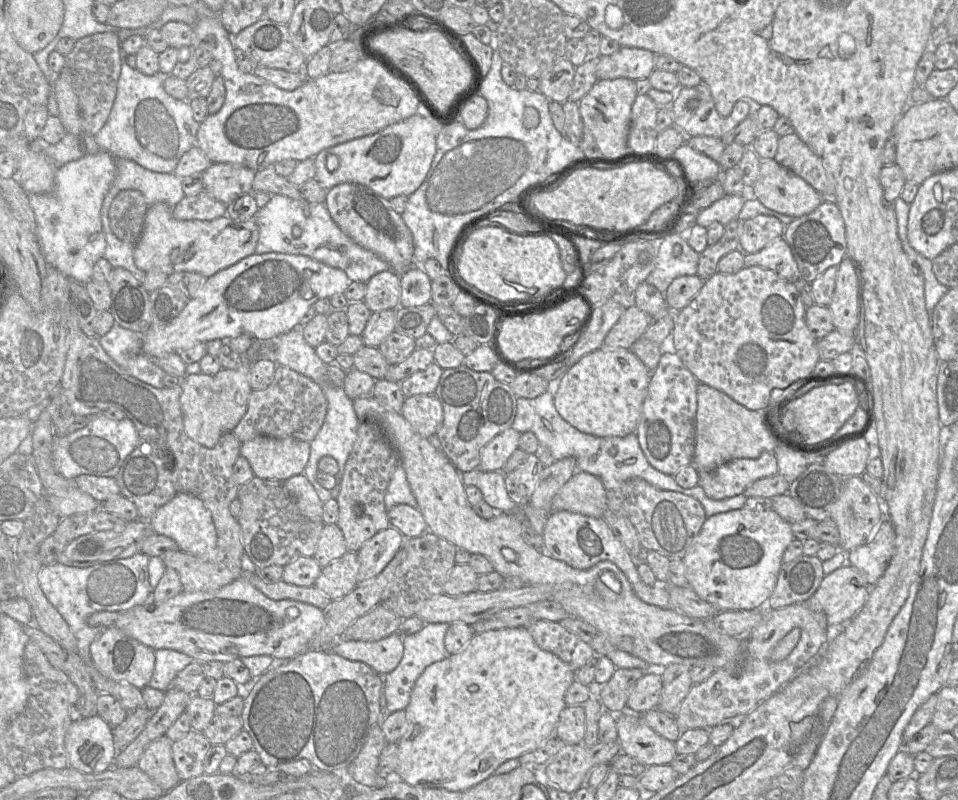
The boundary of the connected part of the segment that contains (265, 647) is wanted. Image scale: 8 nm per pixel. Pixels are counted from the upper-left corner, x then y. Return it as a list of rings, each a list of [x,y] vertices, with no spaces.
[[[240,577],[217,591],[185,592],[162,603],[148,602],[120,613],[115,627],[144,645],[158,649],[170,649],[184,653],[194,661],[219,661],[221,663],[251,656],[271,656],[277,662],[290,660],[313,649],[314,639],[324,625],[324,611],[294,600],[275,601],[266,597]]]

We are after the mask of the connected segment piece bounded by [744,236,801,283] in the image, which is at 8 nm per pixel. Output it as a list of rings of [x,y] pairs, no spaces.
[[[783,236],[756,253],[745,254],[744,267],[759,266],[772,270],[781,278],[792,283],[801,278],[797,263]]]

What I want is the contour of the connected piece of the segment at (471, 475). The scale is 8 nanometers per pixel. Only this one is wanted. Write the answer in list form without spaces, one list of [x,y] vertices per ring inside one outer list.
[[[474,469],[461,474],[465,486],[474,485],[483,494],[484,501],[503,512],[513,512],[519,506],[509,497],[505,487],[505,474],[502,471]]]

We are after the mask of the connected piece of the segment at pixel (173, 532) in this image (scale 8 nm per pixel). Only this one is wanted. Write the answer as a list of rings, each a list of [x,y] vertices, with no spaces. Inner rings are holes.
[[[177,494],[170,502],[158,509],[147,521],[152,532],[174,540],[183,552],[189,553],[203,561],[216,554],[217,533],[210,511],[203,502],[190,494]]]

